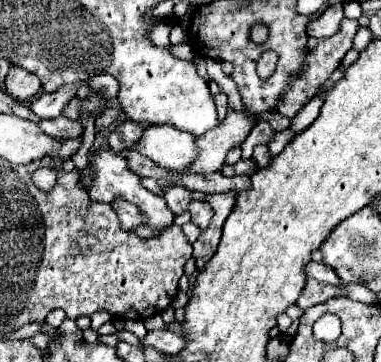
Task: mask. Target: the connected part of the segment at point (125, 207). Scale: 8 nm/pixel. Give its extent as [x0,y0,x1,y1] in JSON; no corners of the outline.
[113,201,147,231]

